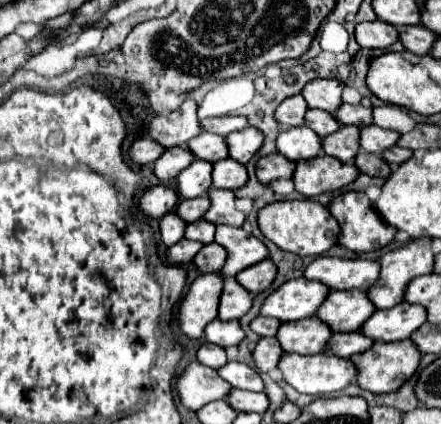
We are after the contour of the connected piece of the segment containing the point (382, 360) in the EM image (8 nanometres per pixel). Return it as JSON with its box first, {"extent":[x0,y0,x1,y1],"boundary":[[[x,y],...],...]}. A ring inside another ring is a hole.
{"extent":[351,339,421,393],"boundary":[[[411,339],[393,341],[393,343],[377,341],[369,351],[353,355],[351,361],[359,367],[357,383],[363,389],[367,389],[371,393],[393,393],[413,377],[413,373],[417,371],[419,363],[421,363],[421,353],[419,353],[419,349],[415,347],[415,343]]]}

